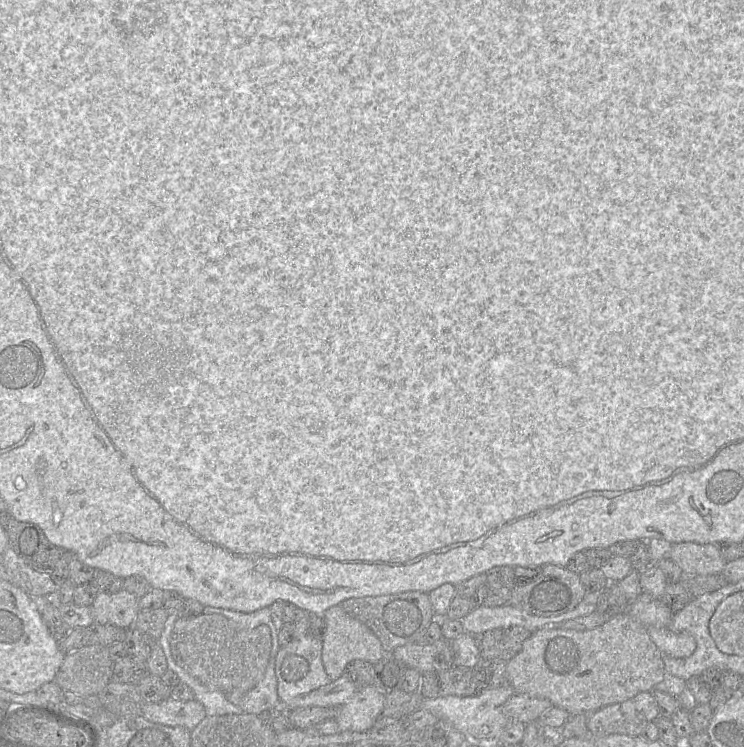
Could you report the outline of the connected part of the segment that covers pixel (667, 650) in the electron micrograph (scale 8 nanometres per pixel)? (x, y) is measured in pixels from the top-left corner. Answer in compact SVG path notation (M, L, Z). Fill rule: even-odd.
M647 627L647 632L663 656L687 658L696 649L696 640L688 633L676 633L669 627Z

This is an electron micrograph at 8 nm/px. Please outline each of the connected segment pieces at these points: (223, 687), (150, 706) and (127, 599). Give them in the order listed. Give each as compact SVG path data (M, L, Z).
M202 613L194 617L178 617L170 634L169 645L175 663L209 689L223 693L246 693L264 677L272 638L266 625L239 629L222 615Z
M170 696L161 702L144 703L142 717L150 722L191 731L206 717L206 713L196 699L180 700Z
M121 589L117 593L98 592L90 606L94 623L132 628L139 612L139 598Z

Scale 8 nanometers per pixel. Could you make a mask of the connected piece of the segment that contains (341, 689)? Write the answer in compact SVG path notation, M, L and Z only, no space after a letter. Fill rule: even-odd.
M344 672L338 679L318 689L282 702L283 709L292 711L299 707L308 706L339 707L348 701L357 690L358 686Z

